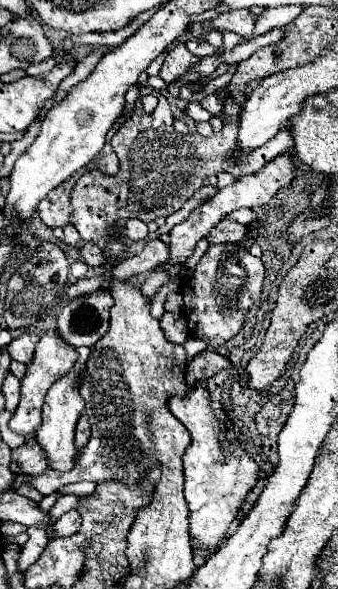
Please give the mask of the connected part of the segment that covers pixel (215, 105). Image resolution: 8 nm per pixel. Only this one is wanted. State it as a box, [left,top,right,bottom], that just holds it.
[200,95,224,115]

